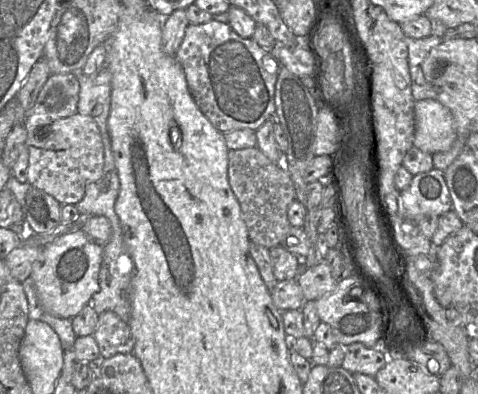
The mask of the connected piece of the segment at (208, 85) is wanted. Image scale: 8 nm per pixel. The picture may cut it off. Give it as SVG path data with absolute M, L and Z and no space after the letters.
M215 20L200 25L188 24L184 38L175 54L176 60L184 70L189 91L197 106L212 125L222 133L241 129L256 131L267 120L274 118L278 73L270 73L265 69L263 61L269 56L267 50L260 47L252 38L242 38L228 23Z

